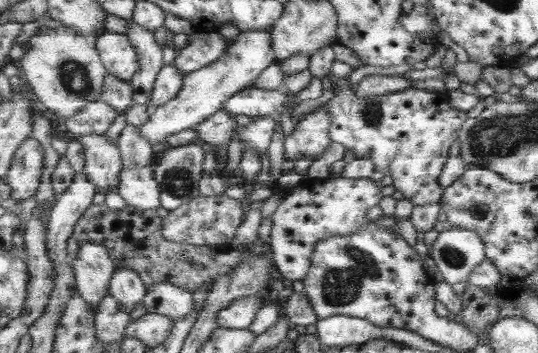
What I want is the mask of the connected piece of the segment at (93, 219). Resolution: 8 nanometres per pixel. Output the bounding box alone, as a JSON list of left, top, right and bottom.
[73,203,248,292]

